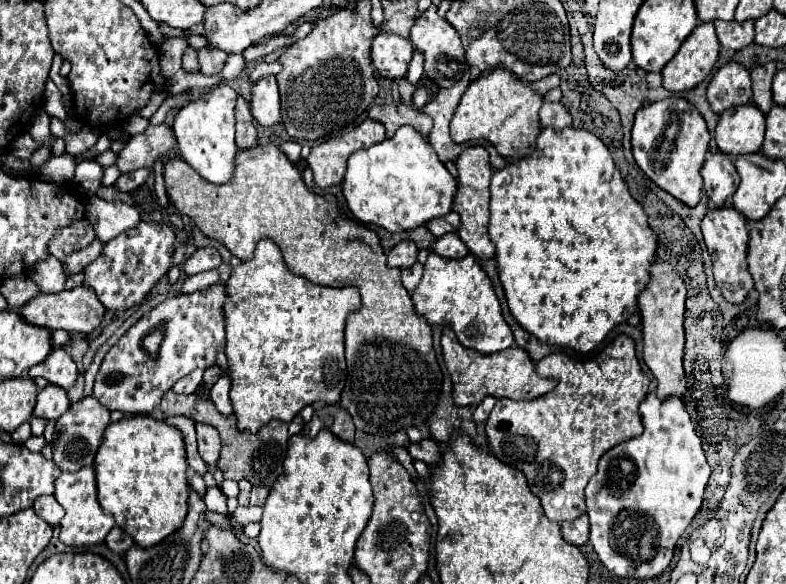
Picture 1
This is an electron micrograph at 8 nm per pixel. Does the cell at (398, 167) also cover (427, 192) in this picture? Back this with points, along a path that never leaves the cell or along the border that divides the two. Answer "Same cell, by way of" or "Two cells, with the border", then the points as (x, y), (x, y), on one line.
Same cell, by way of (421, 191)

